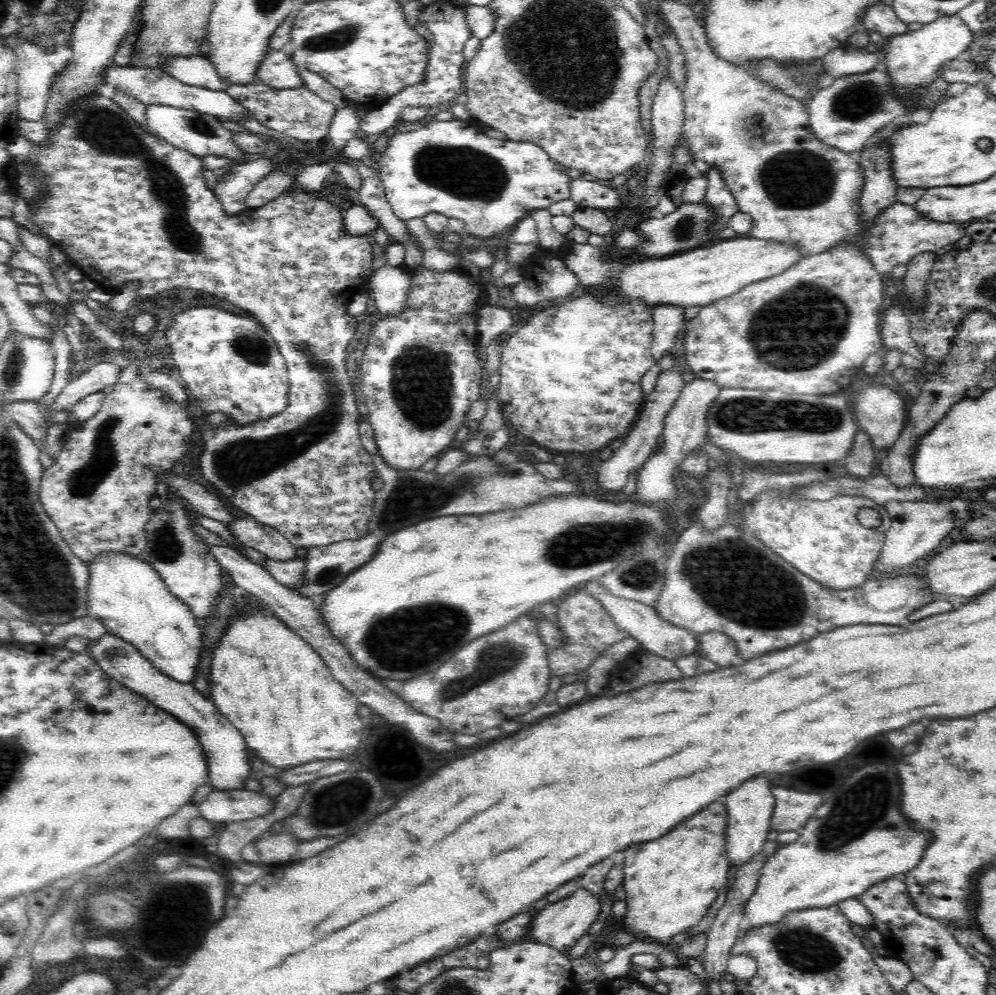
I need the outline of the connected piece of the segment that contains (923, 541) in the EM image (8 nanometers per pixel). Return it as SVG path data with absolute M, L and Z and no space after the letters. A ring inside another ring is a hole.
M940 500L939 502L891 501L885 506L891 518L891 525L885 534L885 541L878 564L884 566L883 574L892 574L900 568L911 566L918 558L924 558L928 552L946 538L946 535L956 528L954 521L955 500Z

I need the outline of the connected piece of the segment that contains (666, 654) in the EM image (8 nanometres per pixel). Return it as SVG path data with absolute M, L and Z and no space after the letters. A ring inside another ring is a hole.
M599 579L589 580L584 584L583 589L603 604L605 611L612 617L612 620L620 628L627 630L630 636L642 645L642 651L661 656L664 659L670 659L671 661L699 652L697 634L694 634L688 629L676 626L670 623L670 621L666 621L666 619L658 615L658 611L654 609L653 605L614 596L612 593L606 591L606 589L602 589L602 585L598 582Z

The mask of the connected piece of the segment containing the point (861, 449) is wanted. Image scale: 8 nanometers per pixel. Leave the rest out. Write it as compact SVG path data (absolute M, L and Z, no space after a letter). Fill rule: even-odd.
M860 430L851 450L842 459L842 462L846 464L848 476L855 479L870 478L874 470L874 460L876 460L876 454L870 436Z

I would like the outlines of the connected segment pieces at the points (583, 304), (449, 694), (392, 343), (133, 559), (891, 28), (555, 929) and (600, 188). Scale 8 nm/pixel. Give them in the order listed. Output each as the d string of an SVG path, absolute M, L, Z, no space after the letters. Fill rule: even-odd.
M602 288L602 294L598 294L598 296L595 296L595 294L587 294L586 292L583 296L580 296L576 299L566 301L564 303L554 305L552 307L548 307L547 309L544 309L539 313L531 315L530 318L526 321L526 324L524 324L516 333L510 335L508 340L505 342L505 345L501 348L501 364L499 366L501 382L496 392L498 394L498 400L501 401L501 411L504 413L504 418L506 418L508 425L512 429L515 429L516 431L518 430L518 432L522 434L522 436L527 437L532 441L536 440L538 444L542 444L543 448L548 447L560 451L564 450L586 452L586 450L598 450L599 448L602 448L602 446L608 446L611 441L618 439L618 436L622 437L624 434L628 433L633 428L635 420L638 418L639 412L645 404L646 397L644 395L644 392L642 391L642 388L639 385L641 384L642 377L646 374L646 372L656 364L653 356L651 355L651 346L653 343L652 331L652 311L645 305L645 302L641 302L641 300L625 300L625 298L615 298L615 292L613 292L613 290L609 290L609 288Z
M531 612L492 634L472 640L431 673L408 680L378 681L414 710L439 720L444 728L458 734L479 734L538 706L550 690L548 680L553 676L548 651L539 635L536 615Z
M422 264L413 271L405 270L412 277L412 288L406 300L406 308L400 314L394 316L379 316L379 319L372 324L371 332L368 336L368 343L360 358L360 380L356 383L358 386L358 393L362 401L368 408L369 422L372 426L375 441L378 447L379 455L384 459L384 462L398 470L416 470L424 462L428 462L430 458L440 454L446 446L450 446L454 442L455 434L464 426L466 421L466 413L470 410L472 404L481 398L481 382L483 379L483 365L477 357L477 350L480 348L476 341L477 336L477 312L487 304L485 286L487 284L482 277L470 276L460 269L452 269L448 271L434 271L426 269Z
M102 552L88 563L88 614L98 617L108 633L136 647L166 676L192 683L200 660L203 639L190 607L177 599L151 564L136 555Z
M884 3L870 5L864 14L865 29L878 32L884 37L908 34L908 24L900 21L894 9Z
M582 888L576 889L570 896L556 903L546 903L545 908L533 913L530 934L536 942L542 942L556 948L566 950L570 948L583 934L586 934L590 926L597 921L601 912L599 900L591 892Z
M576 178L571 180L570 198L578 209L594 208L614 212L620 208L620 194L616 188L598 181Z

